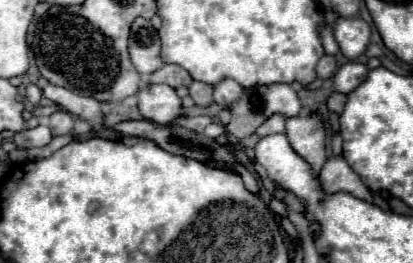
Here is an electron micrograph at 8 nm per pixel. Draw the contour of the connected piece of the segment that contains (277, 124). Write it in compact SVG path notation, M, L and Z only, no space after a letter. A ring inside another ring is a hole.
M274 114L274 116L270 116L270 118L256 130L256 134L258 134L258 136L268 136L268 134L284 132L284 124L286 124L286 118L284 118L282 114Z

